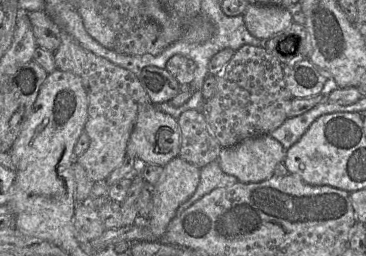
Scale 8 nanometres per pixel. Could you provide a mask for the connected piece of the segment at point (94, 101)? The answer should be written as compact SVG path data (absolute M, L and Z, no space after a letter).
M61 32L61 44L54 52L57 69L75 74L81 81L88 102L84 132L90 139L88 149L76 158L94 183L104 181L123 162L139 107L151 102L138 77L104 57L83 48L71 35Z

